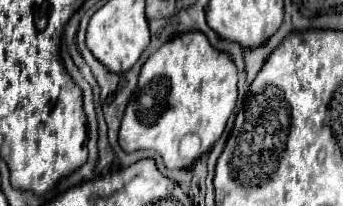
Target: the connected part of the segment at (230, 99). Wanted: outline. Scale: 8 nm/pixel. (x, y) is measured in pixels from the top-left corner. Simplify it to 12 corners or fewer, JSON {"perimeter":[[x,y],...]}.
{"perimeter":[[201,31],[141,67],[121,121],[127,153],[189,169],[179,141],[221,137],[237,67]]}

